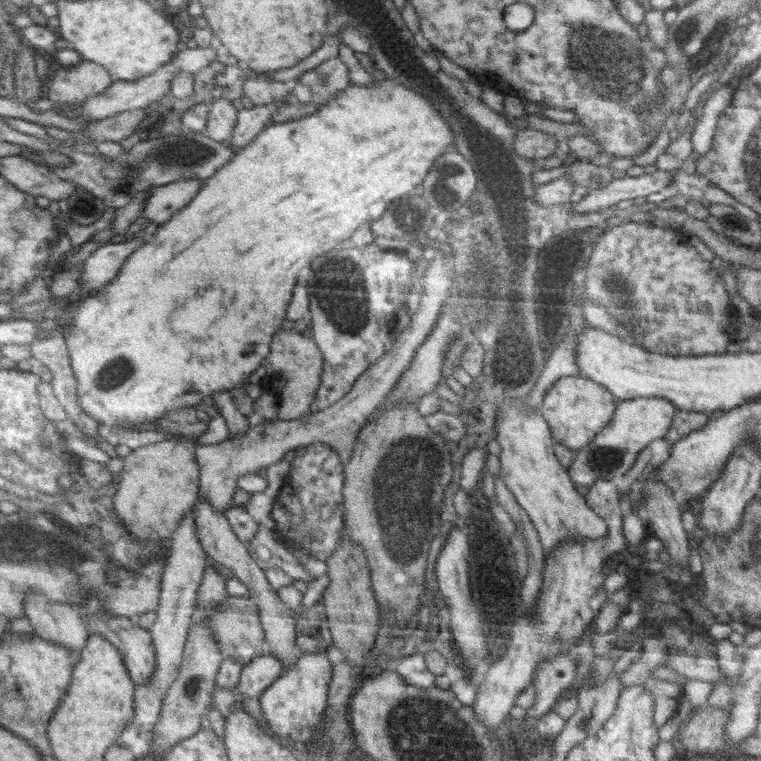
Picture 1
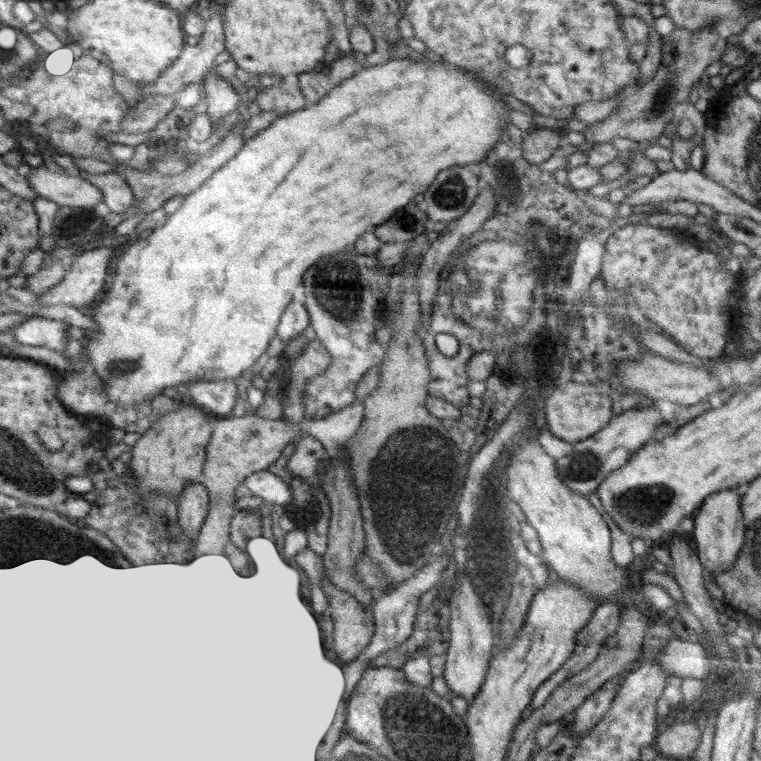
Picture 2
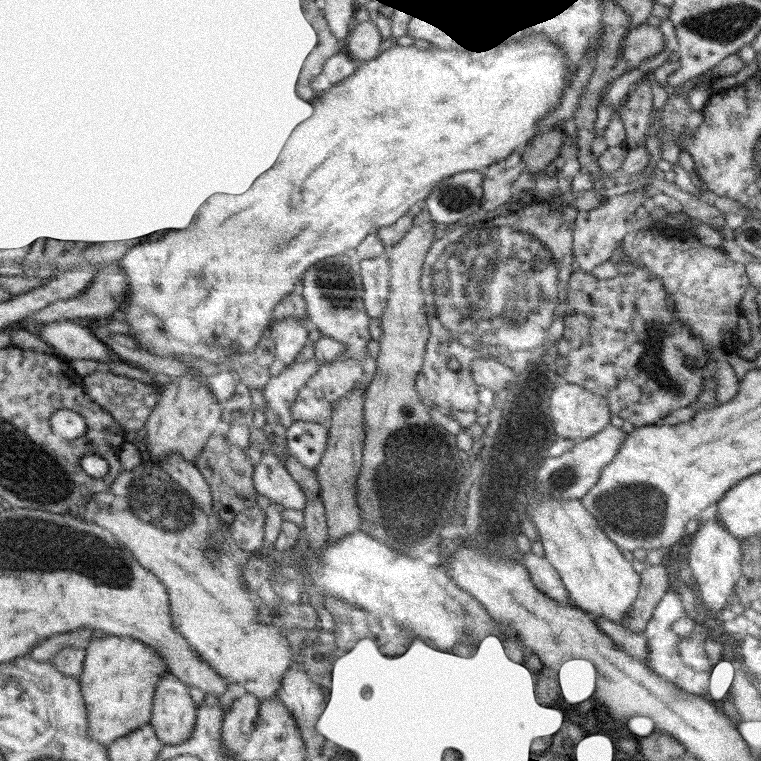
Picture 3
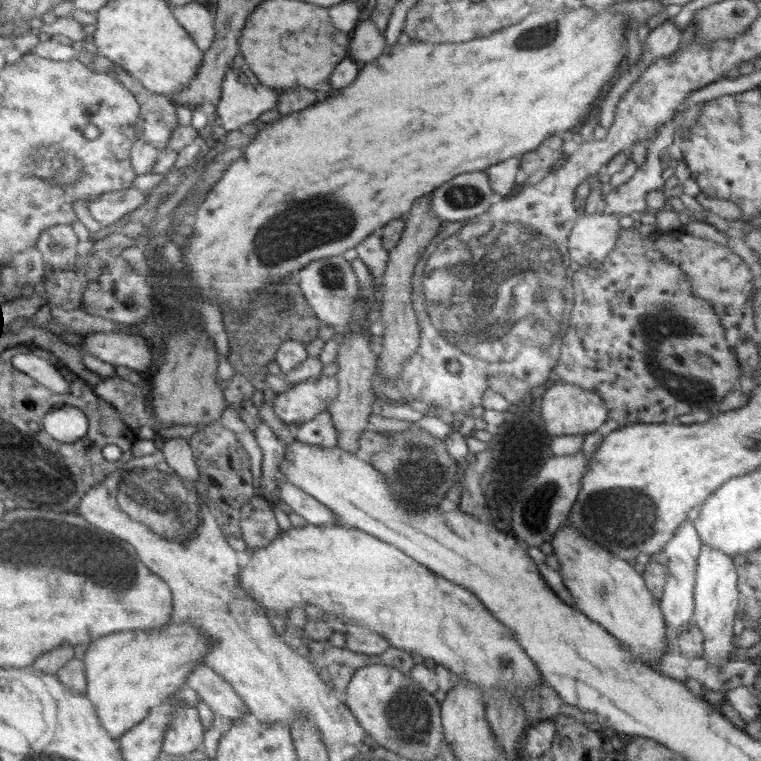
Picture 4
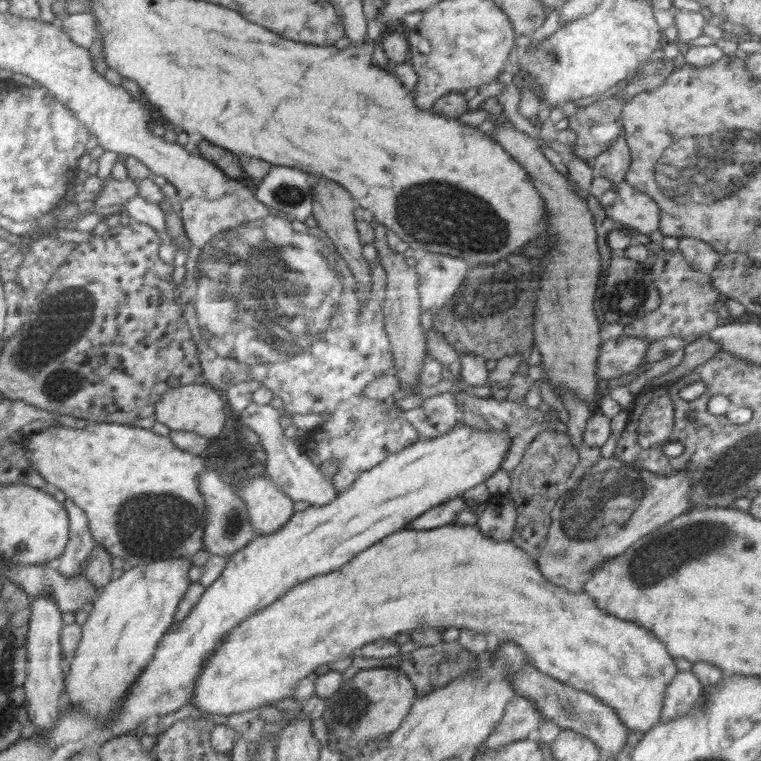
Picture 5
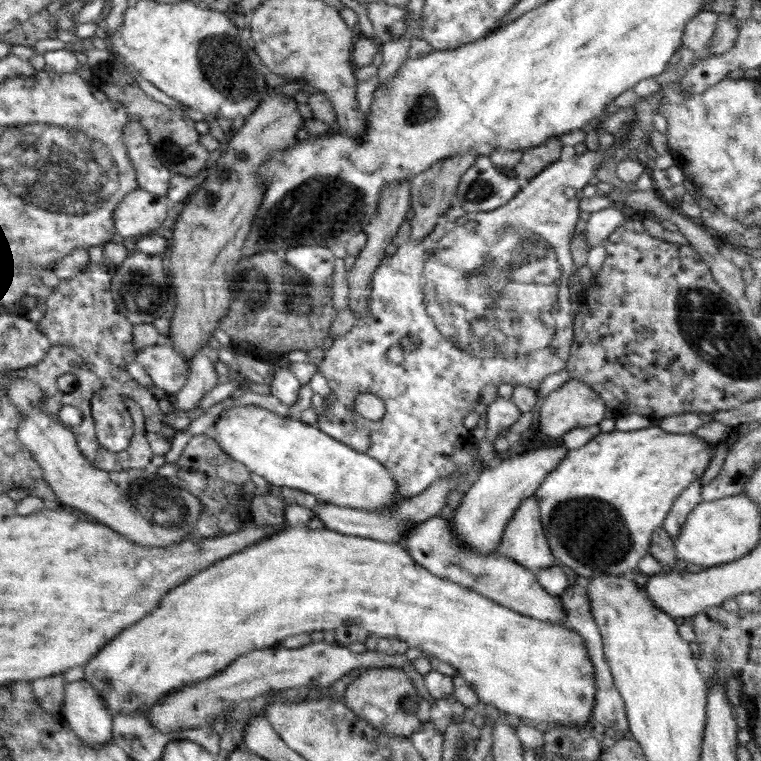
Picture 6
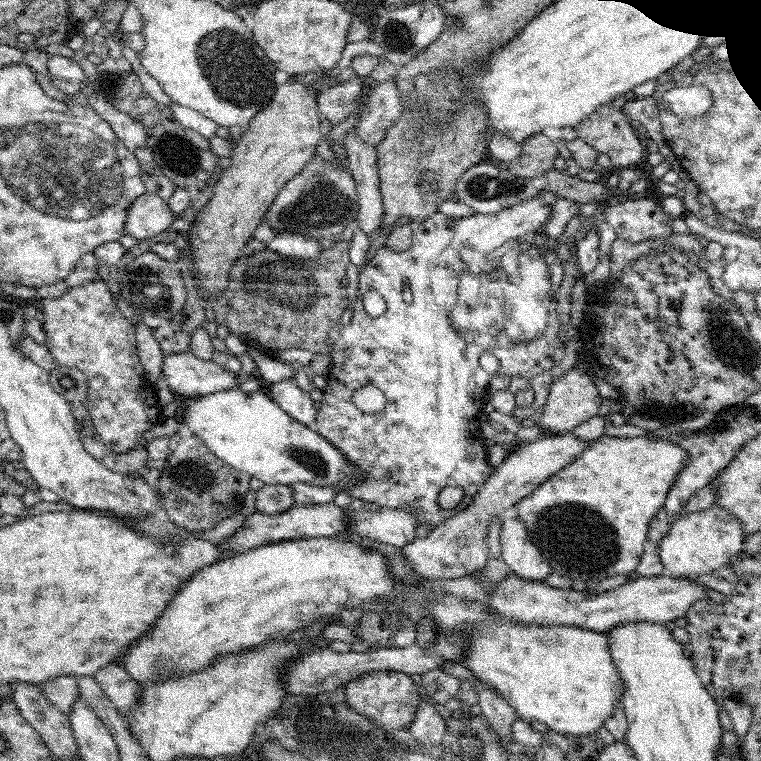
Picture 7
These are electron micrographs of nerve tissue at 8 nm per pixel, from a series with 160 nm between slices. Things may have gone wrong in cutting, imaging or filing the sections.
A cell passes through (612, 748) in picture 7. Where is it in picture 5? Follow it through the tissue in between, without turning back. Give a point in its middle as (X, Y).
(122, 758)

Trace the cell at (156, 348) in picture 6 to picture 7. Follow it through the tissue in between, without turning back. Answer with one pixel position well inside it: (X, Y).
(186, 376)

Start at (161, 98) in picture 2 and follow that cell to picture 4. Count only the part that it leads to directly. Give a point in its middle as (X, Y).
(233, 11)

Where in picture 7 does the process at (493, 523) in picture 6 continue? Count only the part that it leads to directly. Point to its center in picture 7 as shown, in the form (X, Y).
(458, 547)

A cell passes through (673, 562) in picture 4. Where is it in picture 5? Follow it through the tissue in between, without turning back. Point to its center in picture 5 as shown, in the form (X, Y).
(80, 543)

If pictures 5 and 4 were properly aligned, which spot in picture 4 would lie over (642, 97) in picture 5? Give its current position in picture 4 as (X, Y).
(118, 97)

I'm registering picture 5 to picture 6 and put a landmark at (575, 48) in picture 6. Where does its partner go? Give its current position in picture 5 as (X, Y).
(185, 48)

